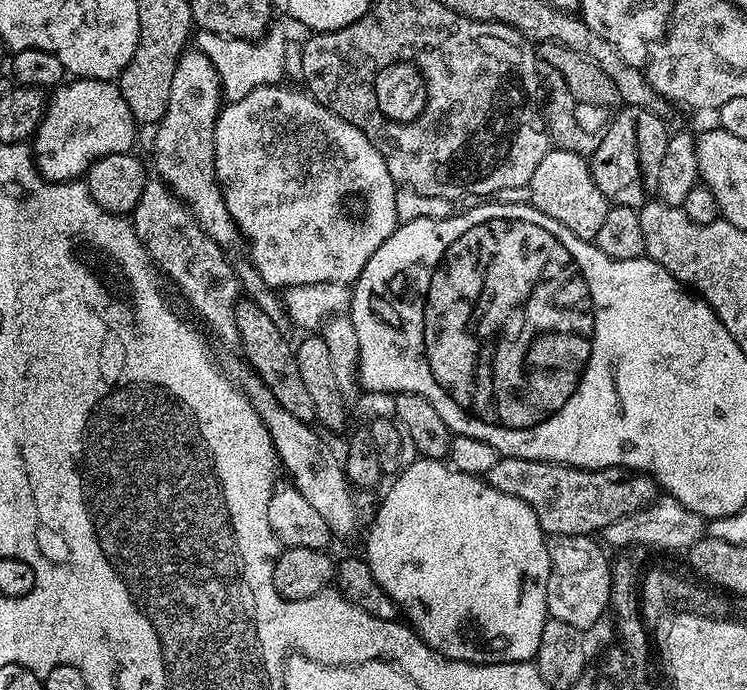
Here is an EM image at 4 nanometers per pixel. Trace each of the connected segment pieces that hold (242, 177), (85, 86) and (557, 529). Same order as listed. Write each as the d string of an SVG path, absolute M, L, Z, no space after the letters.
M283 83L267 84L258 90L250 90L246 98L225 103L220 109L220 117L216 119L214 130L214 166L216 167L216 183L220 185L220 193L224 196L226 210L234 218L237 229L248 239L248 248L252 251L252 264L256 272L272 288L291 290L299 284L342 283L351 285L362 274L366 262L390 238L390 234L398 226L395 210L395 196L398 185L392 179L390 170L386 170L386 162L382 154L370 142L370 138L358 126L346 122L338 114L334 114L326 106L322 106L307 91L299 92L296 88L284 88Z
M69 79L47 97L44 119L31 141L36 171L49 182L83 177L98 158L115 152L132 152L136 131L136 119L130 114L130 106L126 106L126 98L122 98L119 83Z
M501 456L486 479L494 490L502 490L502 494L510 494L529 504L532 515L538 518L540 528L549 537L592 536L603 533L606 526L648 507L658 496L658 485L651 476L642 472L631 472L629 468L571 468L569 464L551 464L549 460L527 460L513 456Z

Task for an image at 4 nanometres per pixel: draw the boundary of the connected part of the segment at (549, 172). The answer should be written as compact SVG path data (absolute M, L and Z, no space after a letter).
M553 147L544 155L542 162L538 162L527 186L533 208L542 210L542 214L546 214L546 218L554 218L554 222L562 222L570 234L589 242L595 241L610 205L602 190L598 190L598 182L594 182L592 169L585 157Z

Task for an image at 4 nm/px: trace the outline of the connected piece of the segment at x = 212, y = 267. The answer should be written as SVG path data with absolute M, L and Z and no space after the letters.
M152 178L142 190L142 198L138 198L138 206L130 213L130 219L137 241L148 251L149 261L180 287L181 294L200 311L201 318L212 327L218 339L239 345L236 306L242 299L240 280L231 262L224 257L225 249L202 230L188 205L179 200L163 180Z

